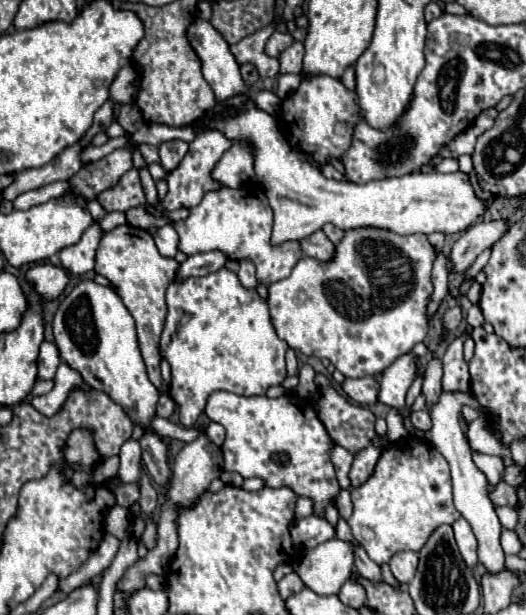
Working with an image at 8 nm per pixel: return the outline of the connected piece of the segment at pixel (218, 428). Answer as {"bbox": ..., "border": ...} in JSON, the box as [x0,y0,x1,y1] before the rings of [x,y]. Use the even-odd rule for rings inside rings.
{"bbox":[207,422,225,446],"border":[[[211,422],[211,424],[207,426],[207,436],[209,436],[209,440],[211,440],[211,442],[215,442],[217,446],[221,446],[221,444],[223,444],[223,440],[225,440],[225,430],[223,430],[223,426],[221,426],[221,424]]]}

